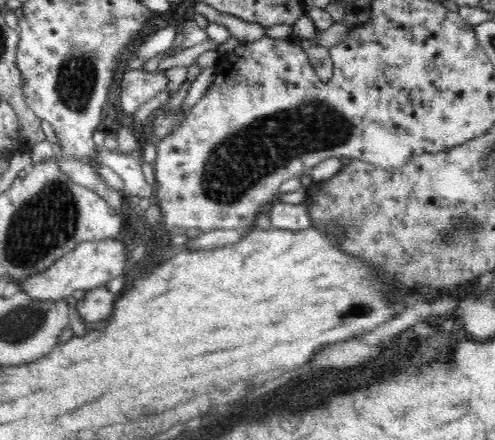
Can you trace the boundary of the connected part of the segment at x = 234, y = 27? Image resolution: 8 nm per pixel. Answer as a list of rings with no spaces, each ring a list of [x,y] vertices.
[[[193,2],[193,9],[195,13],[206,17],[209,23],[213,22],[226,27],[230,35],[238,39],[241,44],[252,44],[265,36],[266,28],[257,22],[246,22],[233,14],[220,12],[204,2]]]

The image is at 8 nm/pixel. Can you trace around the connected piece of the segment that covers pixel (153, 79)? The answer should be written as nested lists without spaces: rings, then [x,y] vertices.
[[[127,68],[120,82],[122,111],[134,115],[140,106],[167,90],[169,82],[170,78],[160,72]]]

